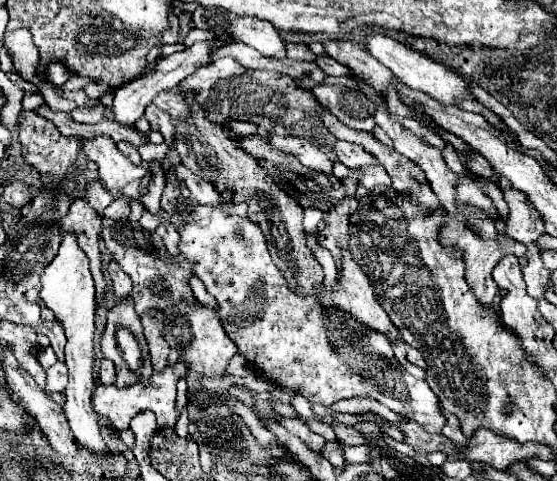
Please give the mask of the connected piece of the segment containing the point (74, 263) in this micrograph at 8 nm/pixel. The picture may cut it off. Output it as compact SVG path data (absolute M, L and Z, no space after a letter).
M63 236L63 242L59 246L57 256L53 262L45 268L41 276L41 298L45 300L47 308L55 312L55 316L63 322L63 330L67 336L65 346L65 360L69 368L69 384L67 384L67 404L63 406L65 416L69 420L71 432L75 434L75 440L87 448L99 462L107 462L111 458L109 446L103 440L101 426L97 422L97 414L93 412L89 400L93 394L93 388L97 384L93 376L93 362L95 362L95 350L93 350L93 332L95 332L95 286L93 276L89 272L89 260L85 252L75 244L73 236Z

